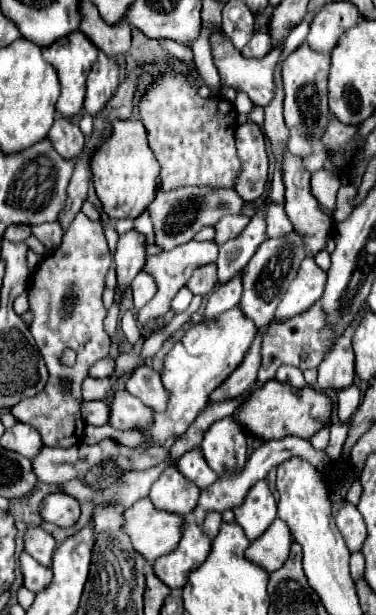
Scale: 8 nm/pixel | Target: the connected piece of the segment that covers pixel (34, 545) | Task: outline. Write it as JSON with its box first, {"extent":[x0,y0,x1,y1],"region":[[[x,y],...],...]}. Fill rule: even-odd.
{"extent":[24,528,56,566],"region":[[[28,528],[24,534],[24,548],[44,566],[52,564],[52,554],[56,550],[56,540],[42,528]]]}

